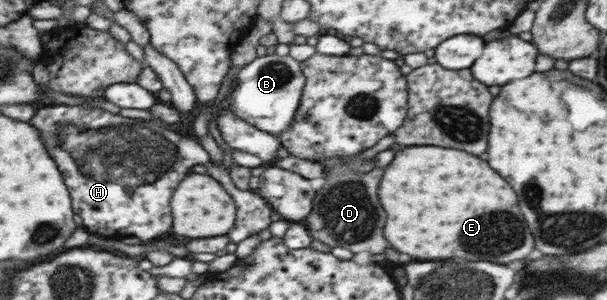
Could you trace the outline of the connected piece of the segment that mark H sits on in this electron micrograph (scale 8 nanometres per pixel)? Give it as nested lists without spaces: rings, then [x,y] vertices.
[[[59,104],[40,108],[32,120],[44,136],[48,150],[56,156],[68,188],[72,188],[72,200],[76,212],[82,216],[89,233],[104,238],[136,236],[141,240],[156,240],[172,230],[172,192],[198,164],[210,164],[210,154],[200,146],[197,138],[190,139],[178,132],[161,127],[156,121],[126,118],[102,108],[82,108]]]

